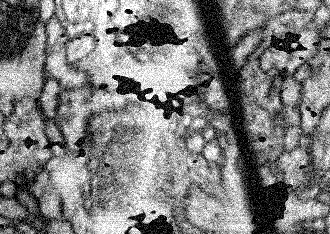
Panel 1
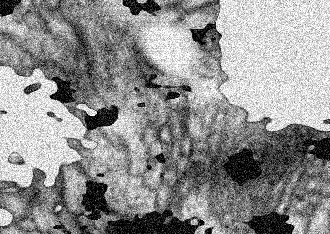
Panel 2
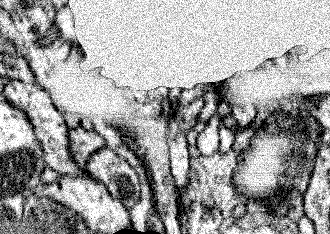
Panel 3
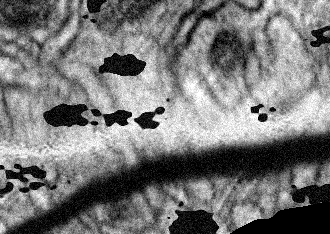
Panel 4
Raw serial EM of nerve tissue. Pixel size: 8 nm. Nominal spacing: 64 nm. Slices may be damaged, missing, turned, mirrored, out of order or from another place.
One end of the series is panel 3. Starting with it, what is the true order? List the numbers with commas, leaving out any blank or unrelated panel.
3, 1, 4, 2

